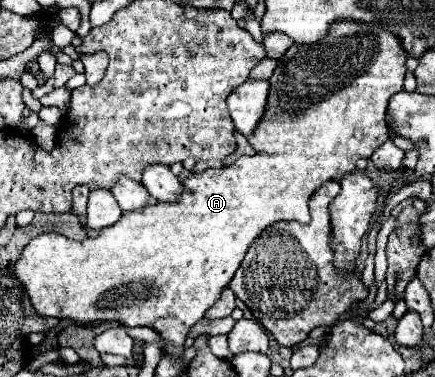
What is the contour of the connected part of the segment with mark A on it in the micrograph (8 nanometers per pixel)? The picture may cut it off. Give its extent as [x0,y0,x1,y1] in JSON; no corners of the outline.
[16,21,406,359]

